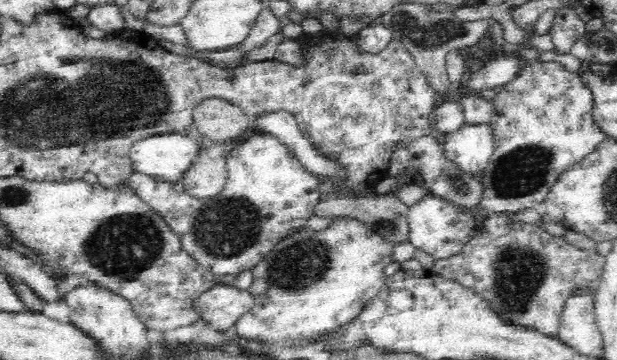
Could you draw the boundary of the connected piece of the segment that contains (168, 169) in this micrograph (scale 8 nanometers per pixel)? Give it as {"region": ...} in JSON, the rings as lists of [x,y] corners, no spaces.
{"region":[[[153,135],[138,140],[128,151],[139,174],[167,182],[178,181],[194,160],[199,142],[186,135]]]}

